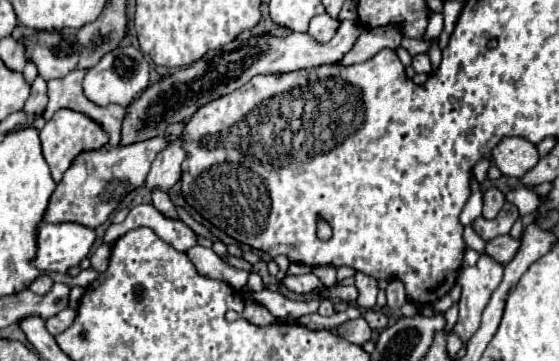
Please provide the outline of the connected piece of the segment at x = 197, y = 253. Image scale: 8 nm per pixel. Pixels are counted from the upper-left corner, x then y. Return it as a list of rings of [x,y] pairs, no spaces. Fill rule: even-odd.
[[[193,246],[193,248],[187,252],[187,256],[189,256],[189,260],[195,264],[195,268],[199,270],[201,276],[227,282],[227,284],[233,286],[235,290],[241,290],[241,288],[247,284],[245,270],[237,270],[237,268],[221,262],[221,258],[219,258],[211,248]]]

